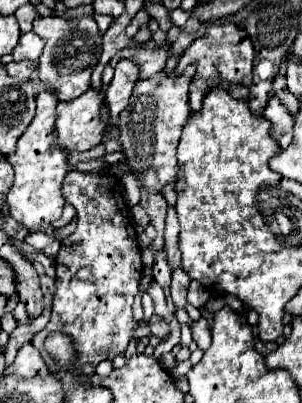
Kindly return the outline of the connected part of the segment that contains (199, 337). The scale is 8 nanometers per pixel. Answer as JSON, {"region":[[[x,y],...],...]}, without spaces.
{"region":[[[199,318],[195,320],[191,326],[191,334],[193,334],[193,342],[201,348],[201,350],[207,350],[209,344],[211,344],[211,330],[207,326],[207,320],[205,318]]]}

